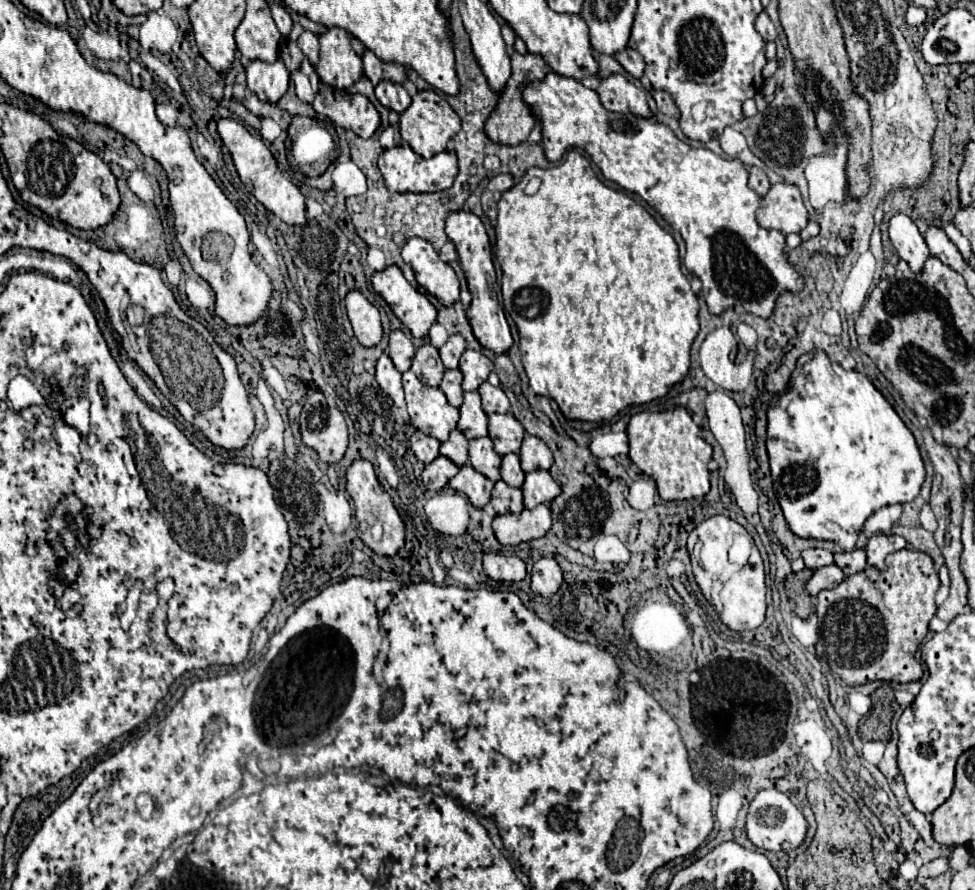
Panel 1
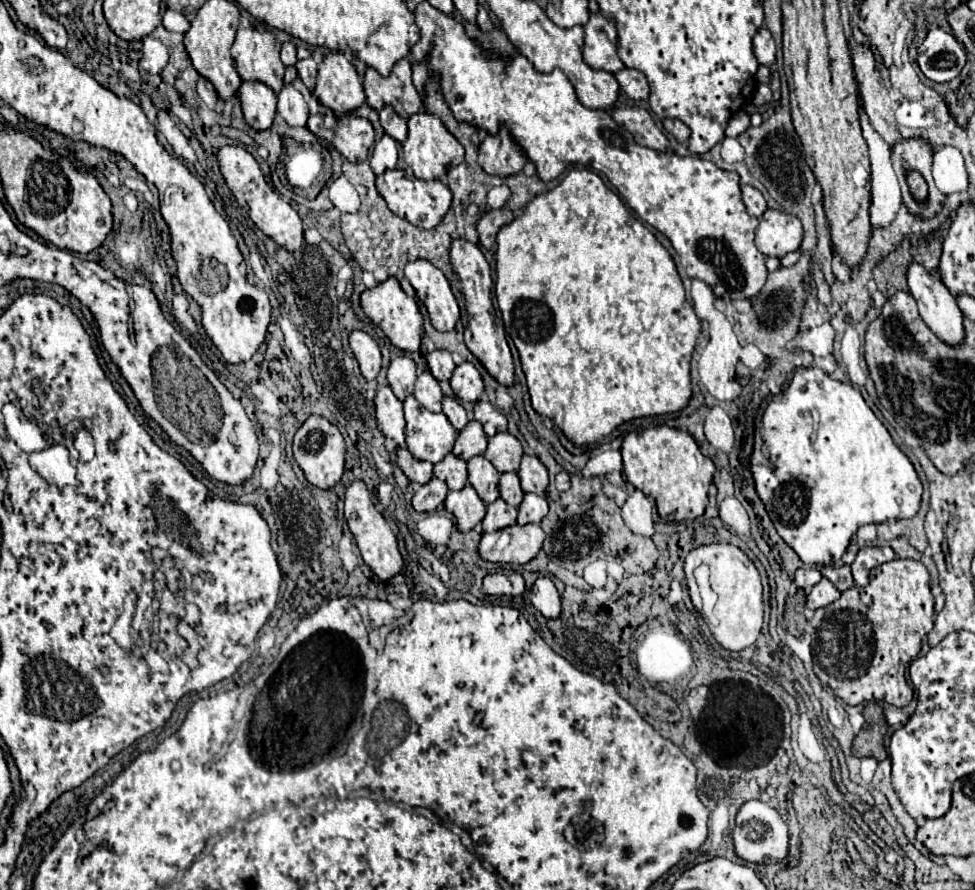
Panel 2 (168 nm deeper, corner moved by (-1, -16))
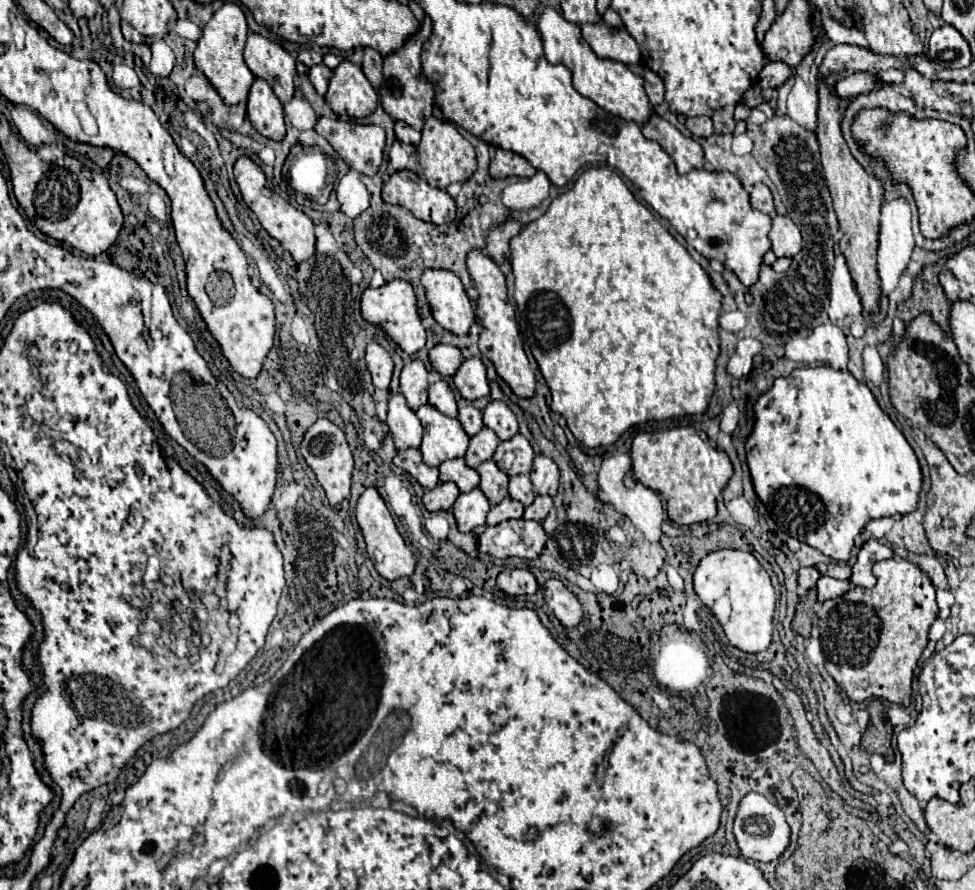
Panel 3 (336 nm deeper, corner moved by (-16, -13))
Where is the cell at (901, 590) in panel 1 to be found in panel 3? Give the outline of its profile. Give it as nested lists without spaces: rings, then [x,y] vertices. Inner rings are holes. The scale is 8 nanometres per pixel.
[[[892,557],[874,565],[874,577],[878,579],[872,589],[852,587],[844,595],[818,605],[818,631],[826,657],[826,671],[846,691],[848,699],[862,703],[866,699],[886,699],[902,707],[910,705],[914,667],[928,643],[928,629],[938,617],[936,589],[930,579],[910,561]]]

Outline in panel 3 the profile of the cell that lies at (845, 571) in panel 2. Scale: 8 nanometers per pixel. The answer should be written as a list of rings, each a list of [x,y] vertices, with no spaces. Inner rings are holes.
[[[828,563],[826,565],[826,571],[822,567],[822,573],[834,577],[834,579],[848,579],[848,573],[850,573],[850,565],[848,563]]]

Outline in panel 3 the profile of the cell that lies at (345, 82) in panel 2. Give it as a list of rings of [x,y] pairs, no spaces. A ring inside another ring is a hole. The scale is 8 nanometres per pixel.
[[[344,61],[336,67],[330,79],[326,103],[340,117],[362,119],[374,113],[378,105],[378,93],[374,91],[374,87],[358,65]]]

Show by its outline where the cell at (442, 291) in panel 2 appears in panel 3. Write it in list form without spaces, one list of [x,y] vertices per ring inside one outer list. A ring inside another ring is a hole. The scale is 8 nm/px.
[[[426,269],[422,285],[436,323],[454,335],[466,335],[476,319],[460,279],[452,271]]]

